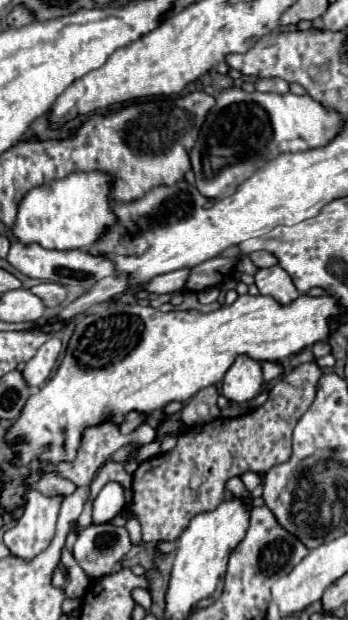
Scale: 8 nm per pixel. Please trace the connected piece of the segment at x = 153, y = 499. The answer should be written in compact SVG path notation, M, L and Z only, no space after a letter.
M316 363L298 365L296 369L292 369L290 373L286 373L276 381L272 391L268 393L268 401L262 407L240 417L230 417L230 419L218 417L210 423L188 427L178 435L178 443L170 453L160 453L156 457L142 461L132 475L134 495L132 495L132 503L128 505L128 511L132 511L142 525L142 539L146 543L176 541L194 515L214 511L224 501L226 481L230 477L240 477L246 471L264 475L274 465L286 463L286 459L290 459L292 455L292 429L298 423L298 419L306 413L306 409L312 405L320 375L322 371Z

